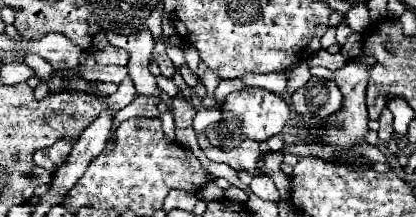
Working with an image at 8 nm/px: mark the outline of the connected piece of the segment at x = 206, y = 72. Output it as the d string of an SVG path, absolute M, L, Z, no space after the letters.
M202 60L198 64L198 78L204 82L208 94L214 94L214 88L218 86L220 78L214 72L210 72L210 68L206 68L206 64Z

